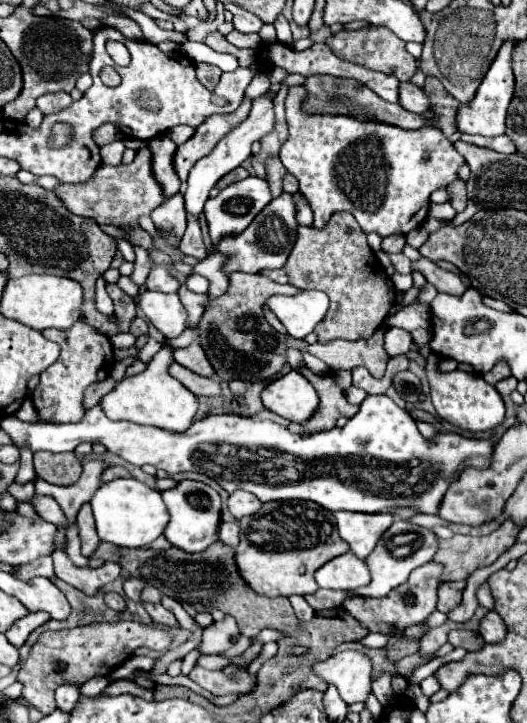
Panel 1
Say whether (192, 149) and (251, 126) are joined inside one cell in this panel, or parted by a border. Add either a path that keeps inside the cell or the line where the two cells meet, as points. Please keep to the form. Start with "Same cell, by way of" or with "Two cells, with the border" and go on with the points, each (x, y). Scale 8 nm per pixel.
Two cells, with the border (187, 181), (191, 168), (201, 158), (210, 154), (227, 132), (236, 128), (245, 120), (251, 111), (252, 101)

